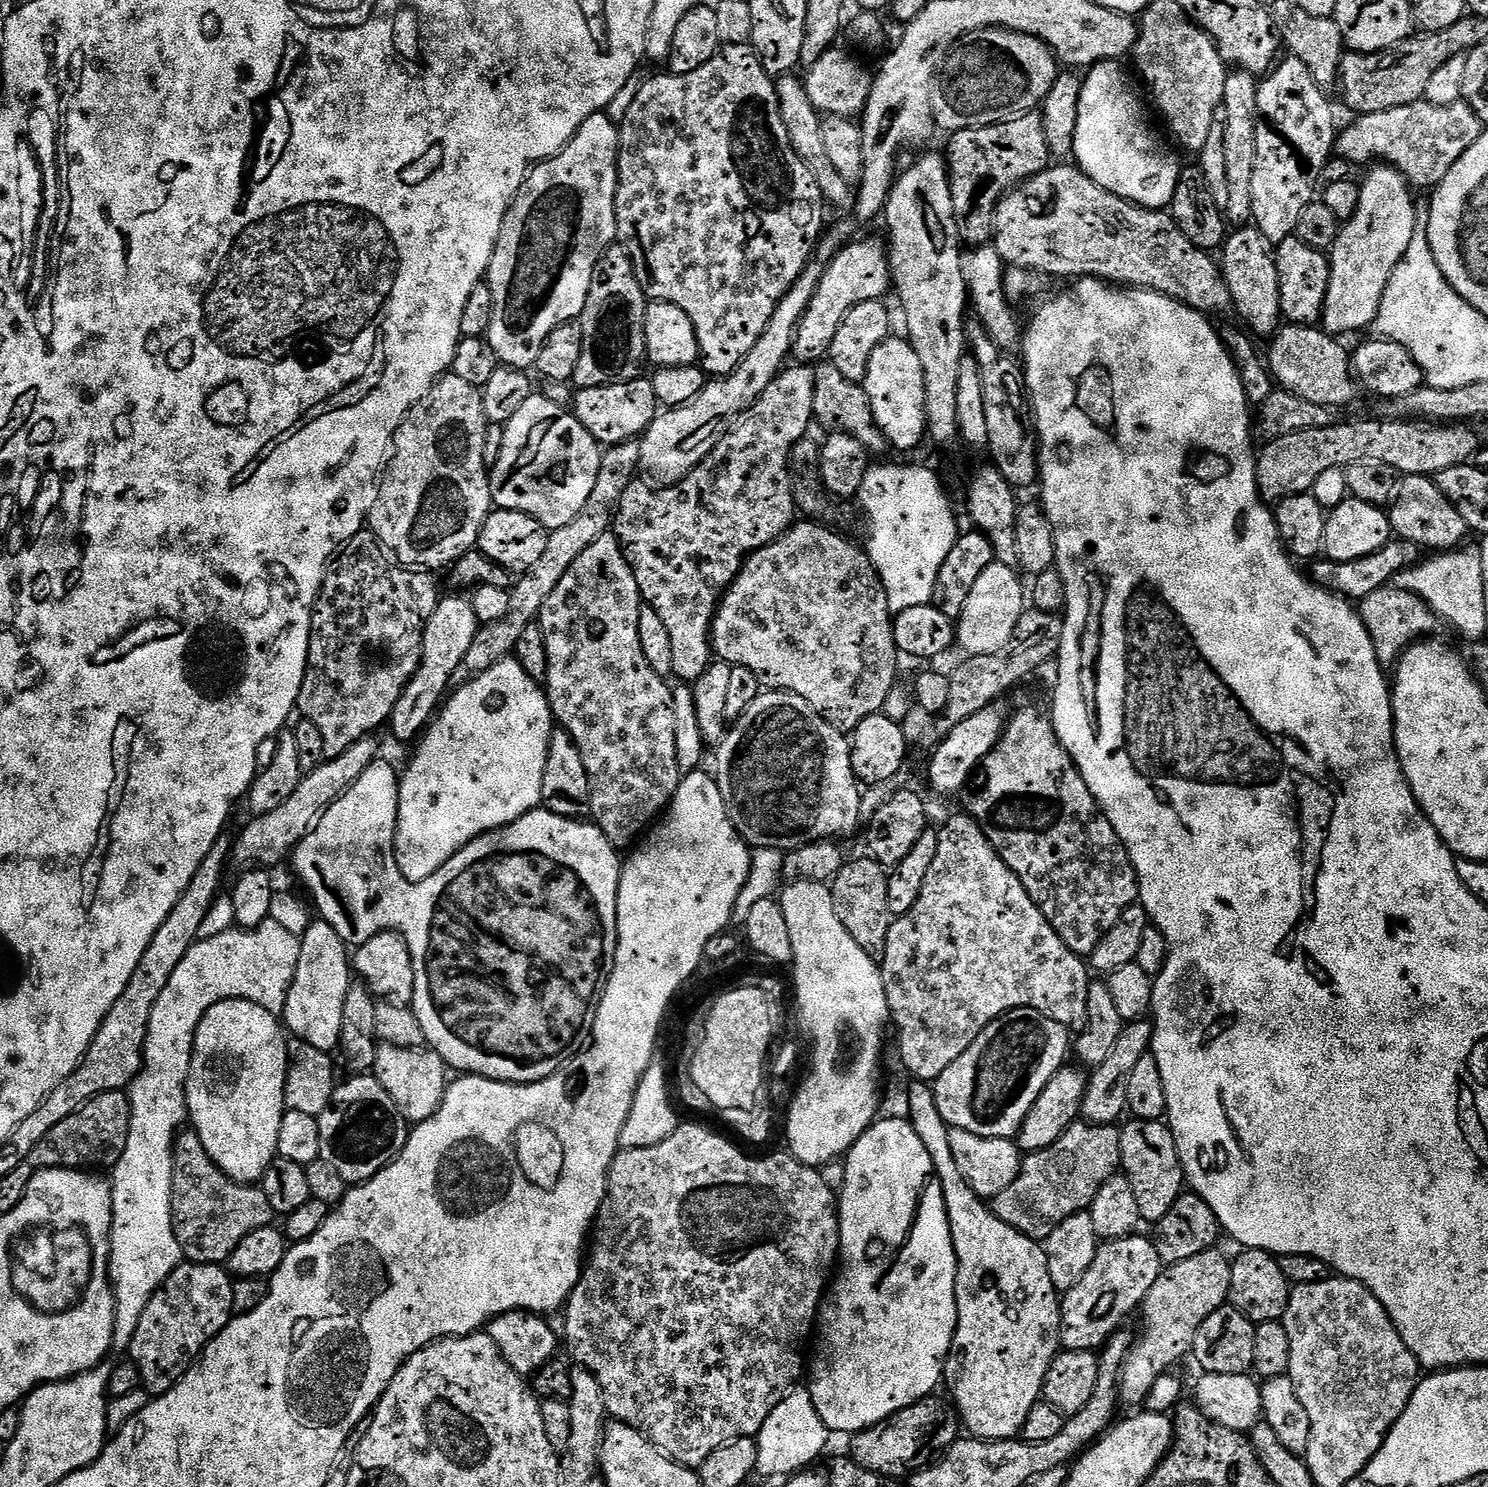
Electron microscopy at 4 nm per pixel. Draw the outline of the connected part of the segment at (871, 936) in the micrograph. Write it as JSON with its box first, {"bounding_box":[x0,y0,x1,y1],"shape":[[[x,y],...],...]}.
{"bounding_box":[830,859,894,962],"shape":[[[849,859],[838,870],[830,885],[834,898],[834,914],[846,926],[846,934],[866,950],[866,954],[877,962],[883,960],[886,950],[886,934],[890,934],[890,926],[894,917],[890,914],[888,899],[888,872],[878,861]]]}

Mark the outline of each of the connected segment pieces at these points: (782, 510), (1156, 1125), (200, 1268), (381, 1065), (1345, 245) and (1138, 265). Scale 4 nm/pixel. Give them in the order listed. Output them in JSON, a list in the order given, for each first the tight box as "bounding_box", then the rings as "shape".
[{"bounding_box":[614,367,815,685],"shape":[[[785,367],[774,382],[762,390],[756,404],[733,422],[731,430],[720,439],[715,450],[683,480],[660,487],[633,482],[622,494],[614,517],[614,535],[620,541],[628,565],[634,570],[641,601],[656,611],[670,633],[674,661],[672,676],[685,685],[695,684],[714,663],[712,620],[716,617],[722,594],[735,582],[748,557],[767,544],[775,544],[797,519],[790,461],[794,446],[807,437],[808,427],[814,421],[815,381],[815,367]]]},{"bounding_box":[1120,1118,1185,1222],"shape":[[[1135,1118],[1129,1121],[1120,1128],[1120,1167],[1130,1186],[1134,1186],[1141,1221],[1155,1222],[1166,1218],[1174,1202],[1185,1191],[1184,1167],[1180,1164],[1174,1134],[1167,1123]]]},{"bounding_box":[127,1262,236,1398],"shape":[[[182,1262],[176,1269],[168,1275],[166,1282],[162,1282],[162,1286],[150,1298],[150,1302],[146,1306],[146,1310],[142,1310],[142,1318],[138,1318],[138,1330],[134,1330],[134,1338],[130,1342],[127,1355],[130,1357],[131,1363],[136,1365],[140,1371],[140,1382],[143,1390],[148,1393],[149,1397],[155,1398],[166,1394],[171,1388],[180,1381],[180,1379],[192,1369],[193,1364],[197,1363],[200,1355],[204,1353],[204,1347],[211,1342],[218,1334],[222,1334],[222,1330],[234,1318],[232,1312],[232,1303],[236,1300],[236,1292],[232,1289],[234,1283],[233,1277],[221,1265],[218,1264],[194,1264],[191,1262]]]},{"bounding_box":[374,1043,450,1126],"shape":[[[381,1043],[376,1049],[374,1066],[376,1080],[394,1098],[394,1106],[404,1115],[409,1125],[415,1126],[429,1120],[444,1101],[444,1090],[450,1080],[450,1072],[443,1058],[431,1048],[395,1048]]]},{"bounding_box":[1322,166,1418,334],"shape":[[[1387,166],[1372,170],[1360,184],[1358,210],[1343,221],[1336,243],[1330,249],[1330,286],[1322,317],[1323,331],[1329,334],[1356,332],[1375,325],[1382,294],[1418,231],[1413,193],[1403,174]]]},{"bounding_box":[994,162,1232,314],"shape":[[[1068,162],[1057,164],[1060,164],[1057,168],[1049,166],[1012,189],[996,207],[994,247],[1005,265],[1026,268],[1038,274],[1046,272],[1050,276],[1091,278],[1117,286],[1151,288],[1153,292],[1174,298],[1195,312],[1205,314],[1232,308],[1221,265],[1217,261],[1215,264],[1205,249],[1194,246],[1167,211],[1131,204],[1098,186],[1098,182],[1090,179],[1080,167],[1068,165]]]}]

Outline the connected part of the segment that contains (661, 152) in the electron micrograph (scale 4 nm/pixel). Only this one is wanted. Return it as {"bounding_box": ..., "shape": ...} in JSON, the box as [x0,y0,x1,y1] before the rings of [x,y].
{"bounding_box":[616,43,826,378],"shape":[[[751,43],[725,44],[705,65],[696,70],[665,75],[650,77],[637,90],[636,97],[629,102],[624,112],[624,121],[621,119],[618,124],[620,153],[616,187],[616,234],[619,243],[624,245],[634,262],[636,277],[649,301],[678,306],[678,310],[686,310],[690,322],[694,322],[705,373],[712,378],[729,376],[742,362],[742,358],[754,350],[754,342],[762,338],[762,330],[766,330],[770,318],[774,318],[778,302],[782,302],[790,286],[798,282],[804,267],[813,259],[825,231],[826,201],[814,174],[806,162],[798,158],[794,146],[790,146],[790,134],[786,134],[786,126],[780,119],[776,80],[768,75],[760,61],[760,53],[752,49]]]}

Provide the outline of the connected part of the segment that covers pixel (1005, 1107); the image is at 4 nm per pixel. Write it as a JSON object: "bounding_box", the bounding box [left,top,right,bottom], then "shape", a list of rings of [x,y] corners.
{"bounding_box":[934,1008,1070,1140],"shape":[[[1015,1008],[1005,1012],[990,1022],[990,1026],[978,1034],[970,1050],[966,1050],[962,1058],[950,1062],[950,1066],[946,1066],[946,1070],[942,1070],[934,1082],[938,1114],[942,1114],[949,1129],[970,1130],[970,1134],[978,1134],[982,1138],[1011,1140],[1019,1133],[1034,1102],[1038,1102],[1038,1094],[1046,1090],[1046,1082],[1050,1082],[1050,1078],[1065,1067],[1067,1060],[1064,1059],[1067,1056],[1070,1056],[1070,1033],[1067,1028],[1054,1022],[1054,1018],[1046,1018],[1046,1014],[1033,1008]]]}

